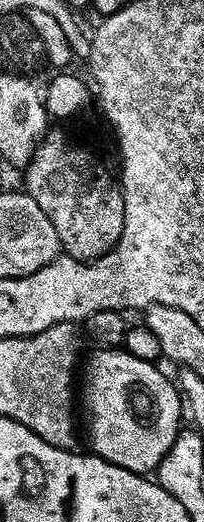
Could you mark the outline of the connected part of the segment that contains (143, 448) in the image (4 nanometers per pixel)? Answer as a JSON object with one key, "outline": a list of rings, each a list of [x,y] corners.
{"outline":[[[138,326],[138,328],[130,327],[128,329],[125,343],[123,345],[124,350],[97,350],[94,351],[94,356],[89,361],[84,361],[83,364],[83,376],[85,372],[85,416],[89,419],[89,444],[91,447],[92,455],[99,457],[100,460],[106,460],[111,462],[115,466],[119,466],[123,470],[131,470],[132,472],[140,472],[142,474],[156,473],[157,468],[163,462],[163,458],[171,450],[171,446],[176,442],[179,433],[182,431],[183,425],[181,425],[181,416],[183,420],[183,397],[179,391],[178,385],[173,384],[156,368],[153,364],[148,364],[145,360],[158,359],[161,356],[161,347],[159,342],[151,330],[144,326]]]}

